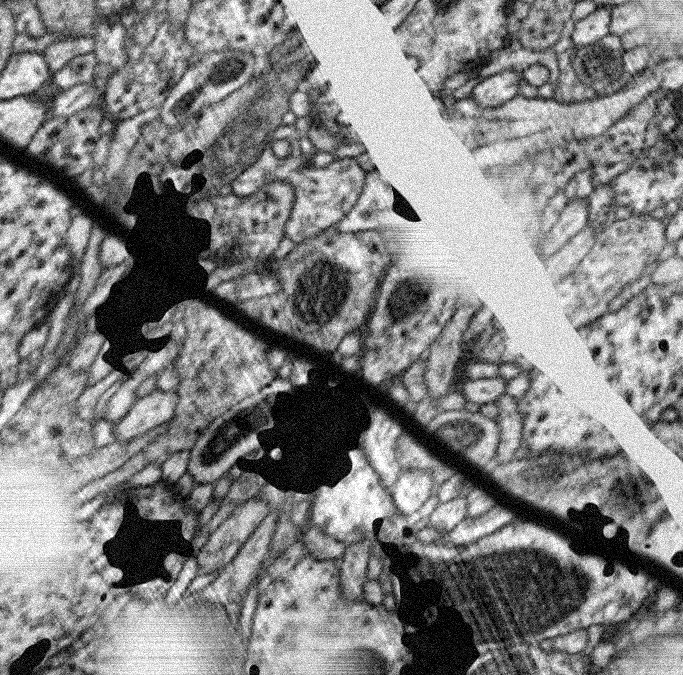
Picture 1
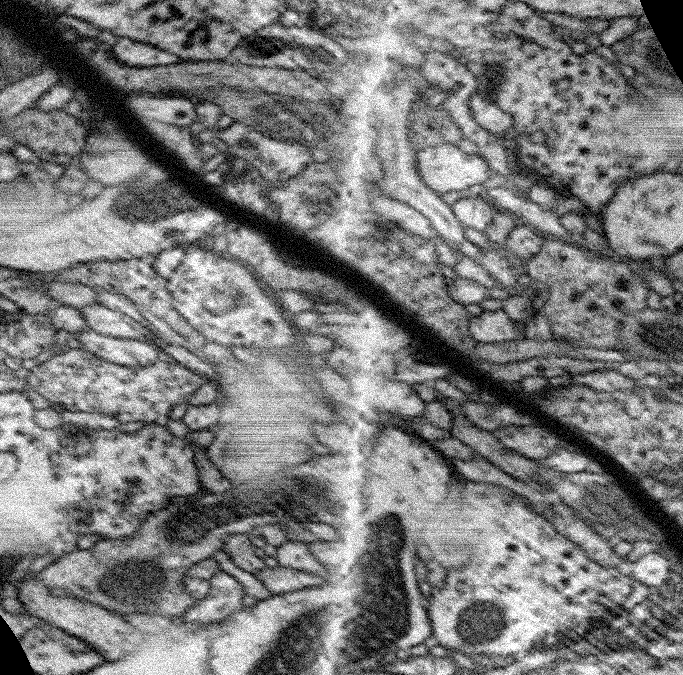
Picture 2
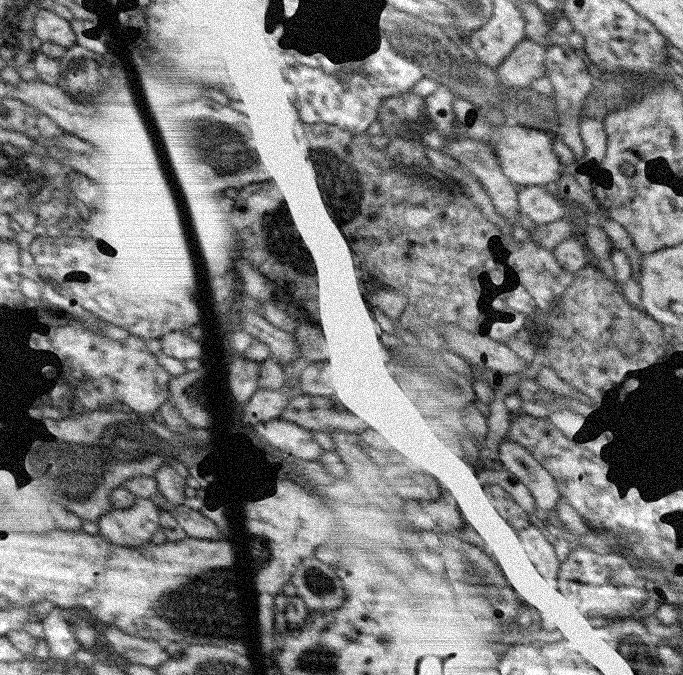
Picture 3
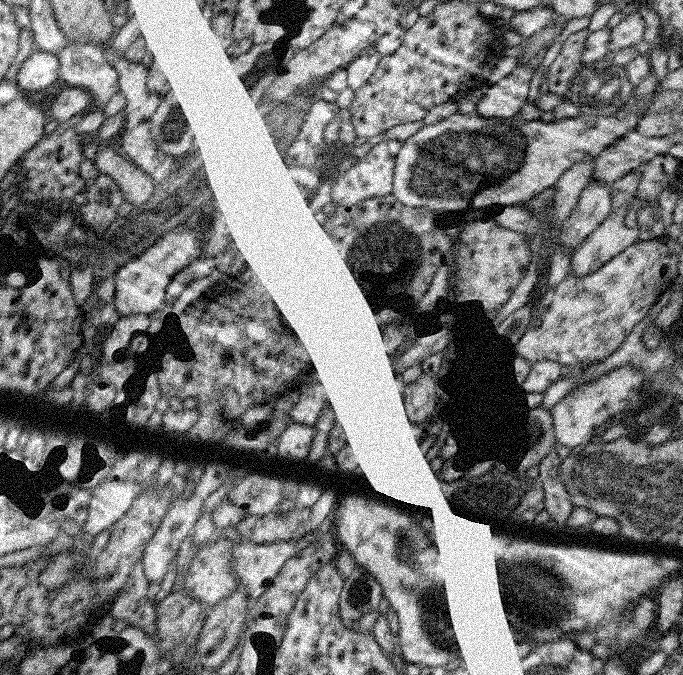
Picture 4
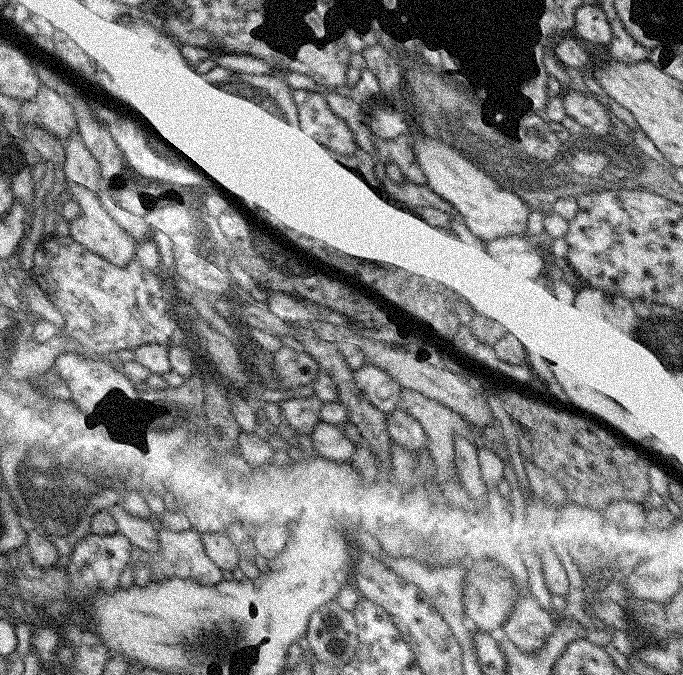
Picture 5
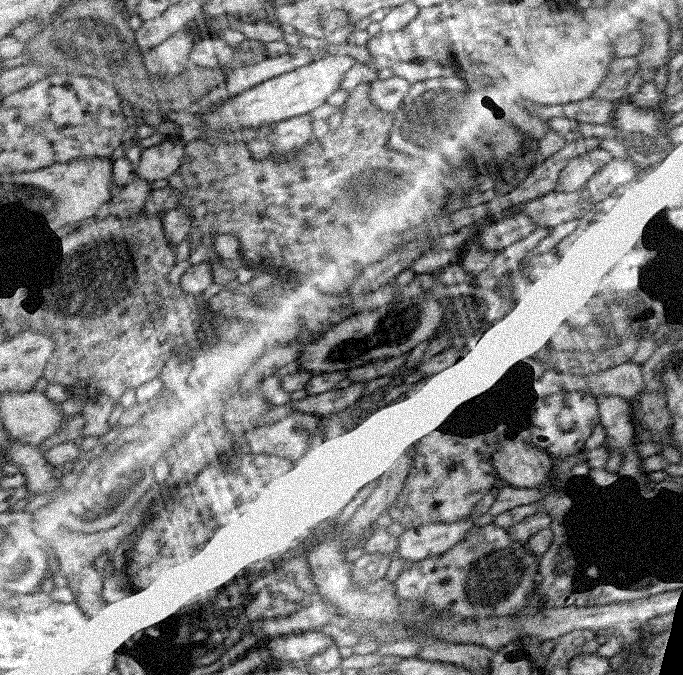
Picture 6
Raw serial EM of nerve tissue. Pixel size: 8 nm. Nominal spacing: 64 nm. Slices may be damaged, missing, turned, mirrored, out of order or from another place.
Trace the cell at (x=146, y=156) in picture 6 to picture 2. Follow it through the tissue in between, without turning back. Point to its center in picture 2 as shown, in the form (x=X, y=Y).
(x=475, y=212)

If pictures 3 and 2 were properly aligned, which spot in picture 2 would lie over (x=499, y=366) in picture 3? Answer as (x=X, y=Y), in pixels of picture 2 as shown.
(x=505, y=361)

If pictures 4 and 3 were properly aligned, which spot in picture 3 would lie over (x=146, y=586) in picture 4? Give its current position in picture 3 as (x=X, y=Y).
(x=557, y=511)

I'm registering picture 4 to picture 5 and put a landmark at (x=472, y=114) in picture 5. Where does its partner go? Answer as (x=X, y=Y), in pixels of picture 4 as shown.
(x=166, y=183)

